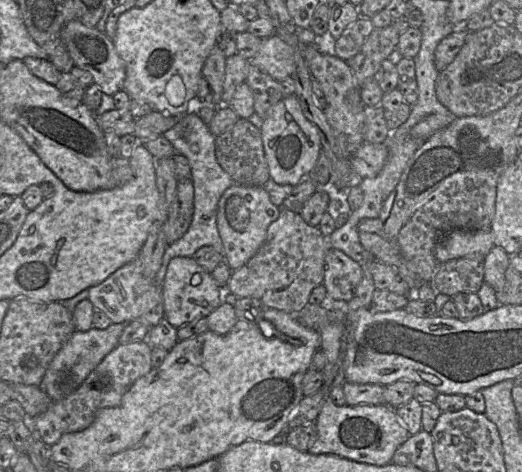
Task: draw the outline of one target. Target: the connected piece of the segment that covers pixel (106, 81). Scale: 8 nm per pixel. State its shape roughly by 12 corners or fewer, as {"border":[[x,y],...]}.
{"border":[[71,20],[61,38],[74,66],[110,96],[126,66],[96,27]]}

